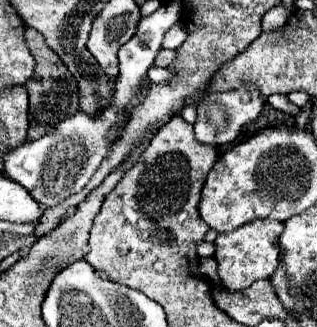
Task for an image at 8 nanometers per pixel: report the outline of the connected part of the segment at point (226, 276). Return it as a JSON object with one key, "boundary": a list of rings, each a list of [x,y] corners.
{"boundary":[[[255,220],[249,224],[243,224],[241,228],[229,232],[229,234],[219,234],[215,240],[217,252],[215,260],[219,262],[219,278],[223,286],[231,292],[243,290],[251,286],[255,280],[269,278],[277,264],[279,264],[279,236],[283,232],[283,224],[275,220]]]}

